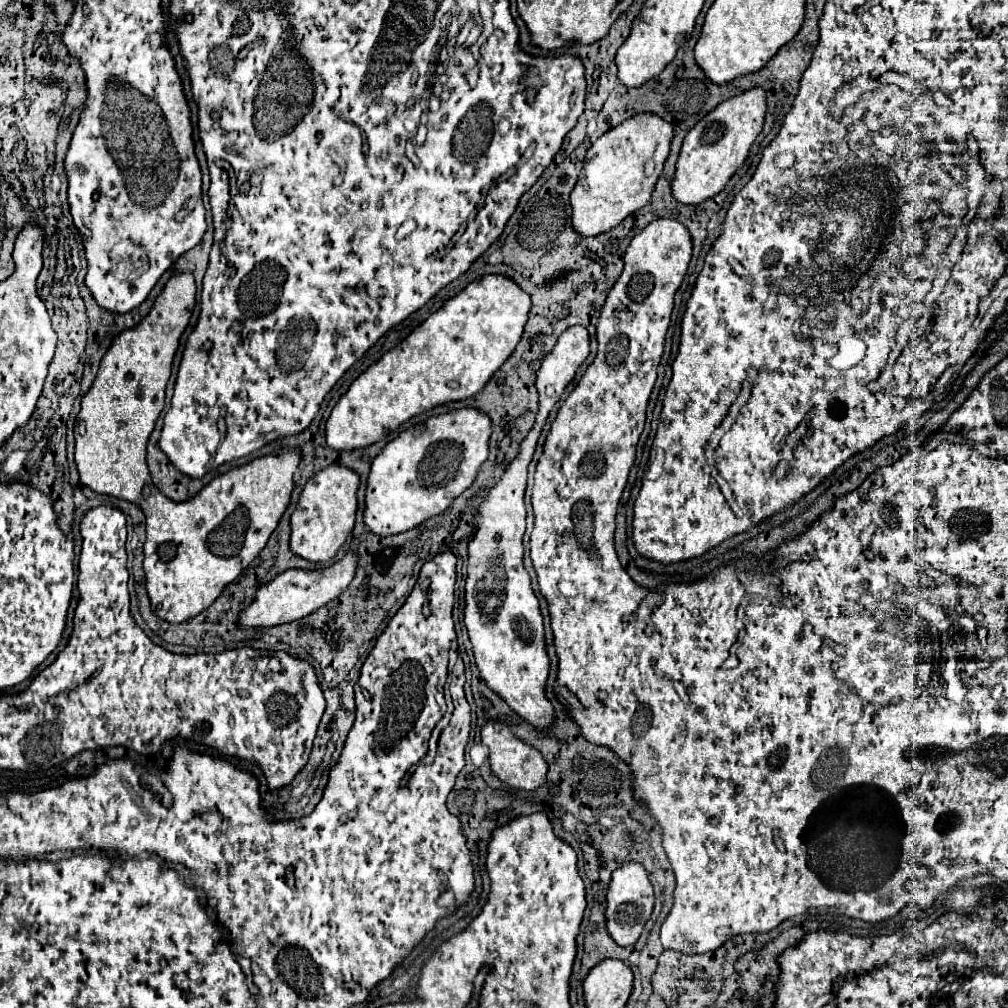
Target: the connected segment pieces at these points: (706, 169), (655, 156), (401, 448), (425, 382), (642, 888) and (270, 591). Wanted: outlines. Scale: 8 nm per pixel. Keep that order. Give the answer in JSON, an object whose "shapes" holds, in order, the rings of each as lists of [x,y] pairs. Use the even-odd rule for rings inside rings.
{"shapes":[[[[752,88],[740,96],[734,96],[706,114],[682,142],[676,172],[670,184],[674,200],[678,200],[680,204],[700,204],[716,196],[746,160],[752,142],[762,132],[764,114],[766,94],[762,92],[762,88]]],[[[638,114],[624,120],[620,126],[602,134],[586,152],[582,184],[570,194],[572,228],[580,236],[600,236],[618,226],[626,216],[634,214],[650,202],[650,194],[664,160],[670,152],[672,128],[660,116]]],[[[476,408],[452,410],[446,414],[432,416],[426,422],[426,430],[420,436],[412,436],[410,430],[400,432],[384,450],[372,460],[368,484],[366,484],[366,508],[364,524],[370,532],[378,536],[392,536],[420,526],[424,520],[442,514],[454,498],[458,498],[476,478],[482,462],[488,458],[488,440],[490,440],[490,418]]],[[[484,276],[480,282],[470,282],[462,292],[450,298],[438,312],[426,318],[416,326],[406,340],[388,350],[378,362],[374,362],[366,372],[362,372],[348,392],[332,408],[332,414],[326,422],[326,444],[332,450],[356,450],[366,448],[382,440],[388,432],[394,432],[396,426],[404,424],[412,416],[418,416],[434,406],[466,400],[480,392],[494,372],[508,360],[516,344],[522,338],[524,324],[530,312],[530,296],[506,276]]],[[[628,862],[628,864],[620,864],[614,872],[612,872],[612,880],[606,892],[606,930],[610,934],[610,938],[618,944],[618,946],[632,946],[646,920],[650,918],[654,908],[654,890],[652,884],[648,880],[648,872],[644,870],[642,864],[638,862]]],[[[346,552],[334,566],[324,568],[324,570],[314,570],[314,572],[286,570],[286,572],[280,572],[270,582],[262,584],[258,588],[250,606],[244,608],[242,614],[238,616],[238,626],[242,626],[242,628],[270,628],[270,626],[288,624],[288,622],[294,622],[294,620],[300,620],[300,618],[312,614],[320,606],[338,598],[348,588],[350,580],[354,578],[354,572],[356,572],[356,560],[358,558],[354,552]]]]}

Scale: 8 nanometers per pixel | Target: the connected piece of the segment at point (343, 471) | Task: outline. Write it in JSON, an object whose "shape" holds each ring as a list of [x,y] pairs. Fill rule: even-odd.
{"shape":[[[328,466],[310,478],[298,498],[296,510],[290,514],[290,552],[308,562],[326,562],[336,556],[354,528],[358,510],[356,490],[360,478],[346,466]]]}

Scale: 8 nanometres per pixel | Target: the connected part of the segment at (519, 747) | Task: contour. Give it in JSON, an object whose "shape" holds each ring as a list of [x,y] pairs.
{"shape":[[[502,720],[486,722],[486,726],[480,732],[480,738],[482,738],[482,744],[486,744],[490,750],[488,762],[490,762],[492,774],[498,776],[504,784],[508,784],[512,788],[522,788],[522,790],[536,790],[546,782],[548,764],[544,762],[542,754],[536,748],[522,742],[516,734],[512,734],[512,730],[506,722],[502,722]]]}

